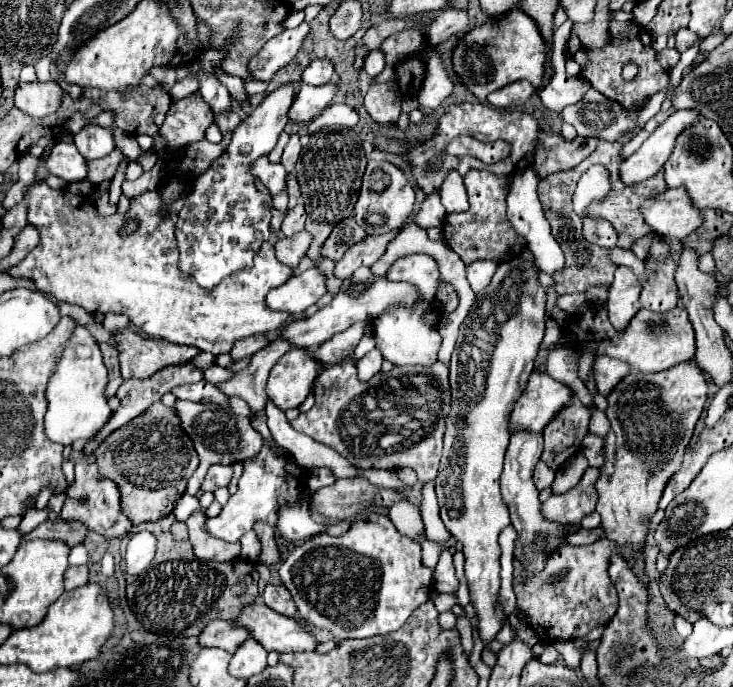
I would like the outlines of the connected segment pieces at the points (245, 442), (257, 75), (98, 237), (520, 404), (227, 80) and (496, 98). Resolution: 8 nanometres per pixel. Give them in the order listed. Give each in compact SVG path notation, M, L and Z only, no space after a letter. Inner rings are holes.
M179 400L173 408L177 412L177 418L181 420L181 428L191 438L191 442L199 454L199 460L201 460L199 468L189 478L187 494L195 494L201 490L205 472L211 464L241 462L245 458L251 458L253 454L257 454L257 450L261 450L261 446L263 446L263 438L257 430L253 430L251 422L247 422L245 416L237 416L231 408L219 408L213 404L197 404L197 402L185 402L185 400Z
M303 22L297 28L283 30L281 34L277 34L277 38L271 38L261 48L261 54L257 54L257 58L251 62L253 78L255 80L271 80L271 76L277 70L287 66L293 60L293 56L297 56L305 38L309 36L309 32L311 32L309 24Z
M43 182L41 186L27 186L23 192L29 202L27 218L31 224L39 228L41 240L39 240L39 246L21 260L21 264L9 270L9 274L35 280L39 290L51 292L61 302L77 304L85 308L87 312L125 314L147 336L153 336L153 338L161 336L173 344L195 346L201 352L211 352L215 356L231 352L233 344L241 338L249 338L255 334L269 334L271 330L283 328L291 320L289 312L271 310L265 302L267 292L285 284L285 280L293 274L291 266L277 260L275 250L269 242L265 242L265 246L261 246L261 250L257 252L257 258L253 260L251 270L233 274L233 278L225 278L225 282L221 282L209 292L201 290L195 282L189 282L189 278L181 278L181 274L177 274L179 254L177 254L173 228L175 228L177 212L183 206L183 198L177 200L169 208L167 218L161 216L161 198L157 190L145 192L133 198L127 214L113 214L113 216L101 218L95 214L93 200L81 198L79 194L71 194L69 190L65 192L53 190ZM131 216L139 220L139 230L133 236L121 238L117 230L125 222L125 218L131 218Z
M533 372L529 376L527 388L523 390L523 394L519 396L519 400L515 402L513 414L509 416L509 430L511 432L541 432L545 428L545 424L557 414L557 410L561 410L561 406L567 406L571 396L569 386L553 380L547 372Z
M221 72L221 82L223 82L225 88L229 90L229 94L231 94L239 104L243 104L243 96L247 96L243 82L241 82L239 78L233 78L233 76L225 74L225 72Z
M521 80L521 82L513 82L493 94L489 94L487 102L495 108L515 108L515 106L525 104L533 94L535 94L535 88L529 82Z

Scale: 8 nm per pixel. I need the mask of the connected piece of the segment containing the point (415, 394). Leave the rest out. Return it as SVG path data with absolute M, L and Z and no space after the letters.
M345 360L337 366L327 366L321 370L315 382L315 406L291 420L297 432L311 436L315 442L335 448L343 458L347 458L357 468L383 468L401 470L411 468L417 472L419 482L429 482L437 478L439 458L443 454L443 434L445 418L451 410L451 388L449 388L449 366L445 362L435 362L431 366L395 366L391 372L379 372L371 380L361 382L357 378L357 368L353 360Z

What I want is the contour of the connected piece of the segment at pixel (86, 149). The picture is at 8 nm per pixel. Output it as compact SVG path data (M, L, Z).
M95 124L83 126L83 130L77 132L73 138L75 138L77 150L87 160L103 158L105 154L109 154L115 148L113 132L109 128L101 128L101 126L95 126Z

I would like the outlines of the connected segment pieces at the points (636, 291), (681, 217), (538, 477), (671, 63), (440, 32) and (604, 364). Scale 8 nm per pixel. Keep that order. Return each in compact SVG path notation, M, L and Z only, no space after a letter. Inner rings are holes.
M619 266L607 298L609 322L617 332L623 332L633 320L633 316L641 310L639 294L641 294L641 282L637 280L637 276L629 268Z
M671 188L651 198L645 202L641 214L657 234L675 240L687 238L703 222L699 208L691 202L685 188Z
M539 460L537 466L535 466L535 474L533 474L533 478L535 478L535 486L537 486L537 490L543 490L545 486L551 486L551 482L553 482L553 478L555 478L555 472L553 472L543 460Z
M665 48L663 52L657 54L657 60L661 66L665 66L665 70L671 70L679 64L679 52L675 48Z
M447 8L441 16L435 18L431 28L427 30L427 42L429 46L437 46L445 42L449 36L465 32L469 26L469 18L465 10L459 8Z
M597 356L595 364L593 364L593 380L597 384L597 390L605 396L609 394L609 390L613 390L613 386L625 376L629 374L631 366L627 362L621 360L613 360L609 356Z

